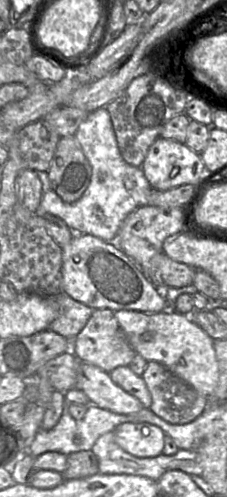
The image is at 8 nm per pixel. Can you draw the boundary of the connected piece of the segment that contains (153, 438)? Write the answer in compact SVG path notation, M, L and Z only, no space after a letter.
M126 422L113 432L116 443L136 457L156 457L163 452L165 432L154 424Z

